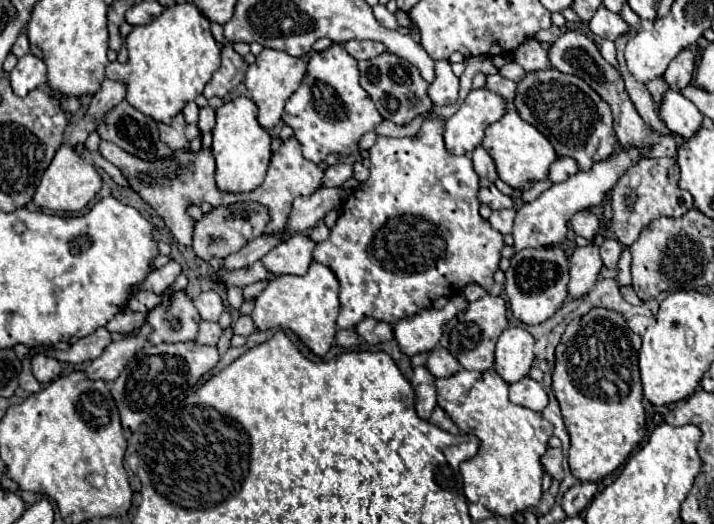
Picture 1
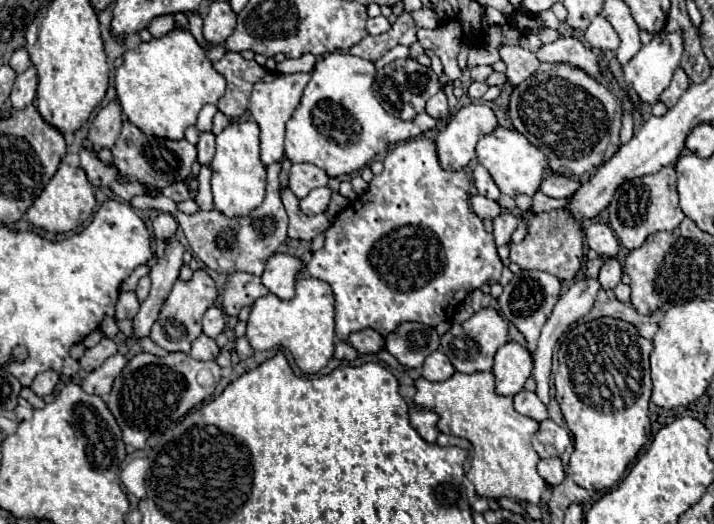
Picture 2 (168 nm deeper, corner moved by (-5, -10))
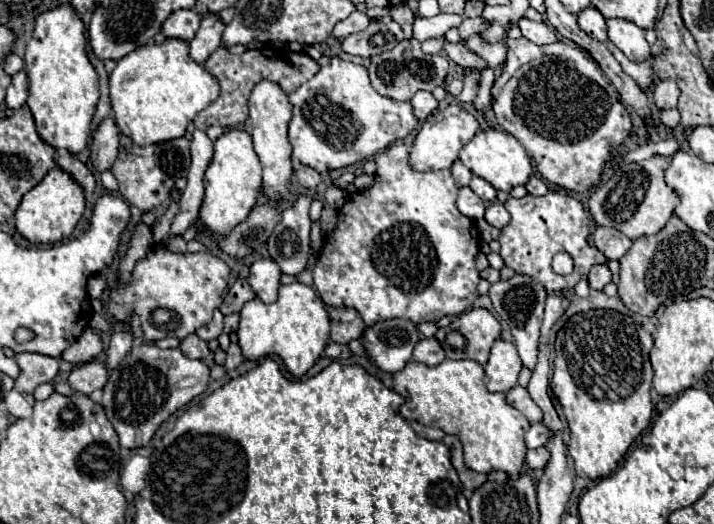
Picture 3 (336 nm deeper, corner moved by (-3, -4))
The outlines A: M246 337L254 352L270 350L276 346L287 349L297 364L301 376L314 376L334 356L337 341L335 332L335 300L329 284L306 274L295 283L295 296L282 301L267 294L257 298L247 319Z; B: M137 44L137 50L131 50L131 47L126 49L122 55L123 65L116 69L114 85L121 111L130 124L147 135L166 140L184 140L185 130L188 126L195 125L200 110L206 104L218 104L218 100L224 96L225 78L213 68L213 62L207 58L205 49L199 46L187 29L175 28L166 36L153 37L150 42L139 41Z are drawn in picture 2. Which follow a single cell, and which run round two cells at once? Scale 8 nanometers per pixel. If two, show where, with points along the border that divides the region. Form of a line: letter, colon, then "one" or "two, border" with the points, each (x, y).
A: one
B: one

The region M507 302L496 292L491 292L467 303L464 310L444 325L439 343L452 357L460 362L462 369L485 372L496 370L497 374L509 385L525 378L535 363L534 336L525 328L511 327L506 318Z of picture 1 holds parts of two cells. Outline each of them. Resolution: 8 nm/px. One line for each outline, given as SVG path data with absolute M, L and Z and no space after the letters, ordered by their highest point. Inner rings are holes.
M491 292L474 302L467 303L464 310L444 325L439 343L456 358L457 362L460 362L462 369L485 372L494 368L498 337L506 327L510 326L506 318L506 303L498 293Z
M506 327L496 343L496 363L493 370L509 385L525 378L535 363L534 336L519 327Z

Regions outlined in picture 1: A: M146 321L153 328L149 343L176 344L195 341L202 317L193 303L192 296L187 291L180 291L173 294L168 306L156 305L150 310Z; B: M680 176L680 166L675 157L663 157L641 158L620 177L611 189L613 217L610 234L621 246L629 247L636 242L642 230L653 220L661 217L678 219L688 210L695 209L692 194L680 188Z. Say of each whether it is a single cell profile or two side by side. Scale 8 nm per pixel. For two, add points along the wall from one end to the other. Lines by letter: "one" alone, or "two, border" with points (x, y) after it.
A: one
B: one

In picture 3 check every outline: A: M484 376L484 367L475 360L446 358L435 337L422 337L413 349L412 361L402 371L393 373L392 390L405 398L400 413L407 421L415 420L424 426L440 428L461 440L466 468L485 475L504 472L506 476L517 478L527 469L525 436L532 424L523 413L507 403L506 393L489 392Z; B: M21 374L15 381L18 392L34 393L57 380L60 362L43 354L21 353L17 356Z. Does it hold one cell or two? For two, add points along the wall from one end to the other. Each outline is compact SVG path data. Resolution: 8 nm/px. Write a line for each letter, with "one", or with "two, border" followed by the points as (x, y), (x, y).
A: two, border (446, 359), (432, 366), (412, 361)
B: one

